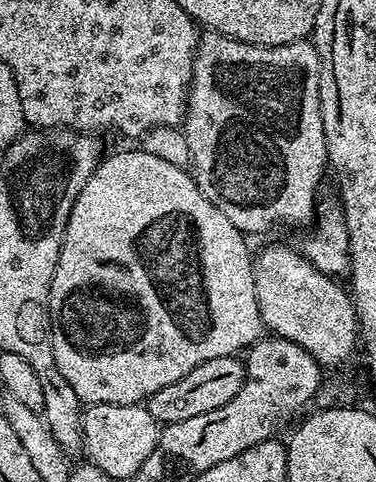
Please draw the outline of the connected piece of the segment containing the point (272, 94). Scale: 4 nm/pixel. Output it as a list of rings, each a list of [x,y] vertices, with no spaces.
[[[207,31],[199,40],[199,47],[195,51],[195,60],[191,70],[191,86],[187,93],[187,113],[181,124],[181,130],[188,141],[191,154],[190,174],[195,184],[237,225],[237,229],[244,233],[250,231],[267,231],[280,223],[283,227],[303,227],[314,220],[317,214],[317,200],[320,198],[319,186],[323,183],[323,174],[328,174],[327,142],[325,129],[321,121],[321,105],[319,104],[319,58],[314,42],[298,39],[289,45],[276,47],[258,47],[252,43],[243,43],[240,39],[231,39],[228,35],[218,35],[215,31]]]

